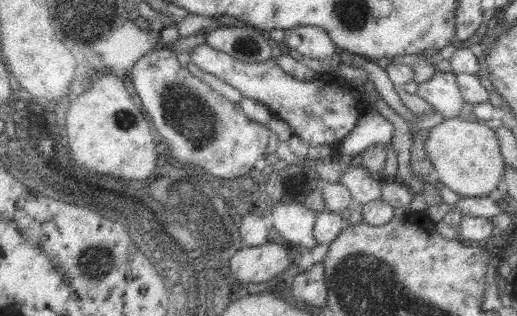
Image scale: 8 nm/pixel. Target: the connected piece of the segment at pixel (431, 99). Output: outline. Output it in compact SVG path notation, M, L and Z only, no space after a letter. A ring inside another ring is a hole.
M437 70L429 80L418 84L416 93L445 119L457 117L468 110L457 84L456 73L453 72Z

